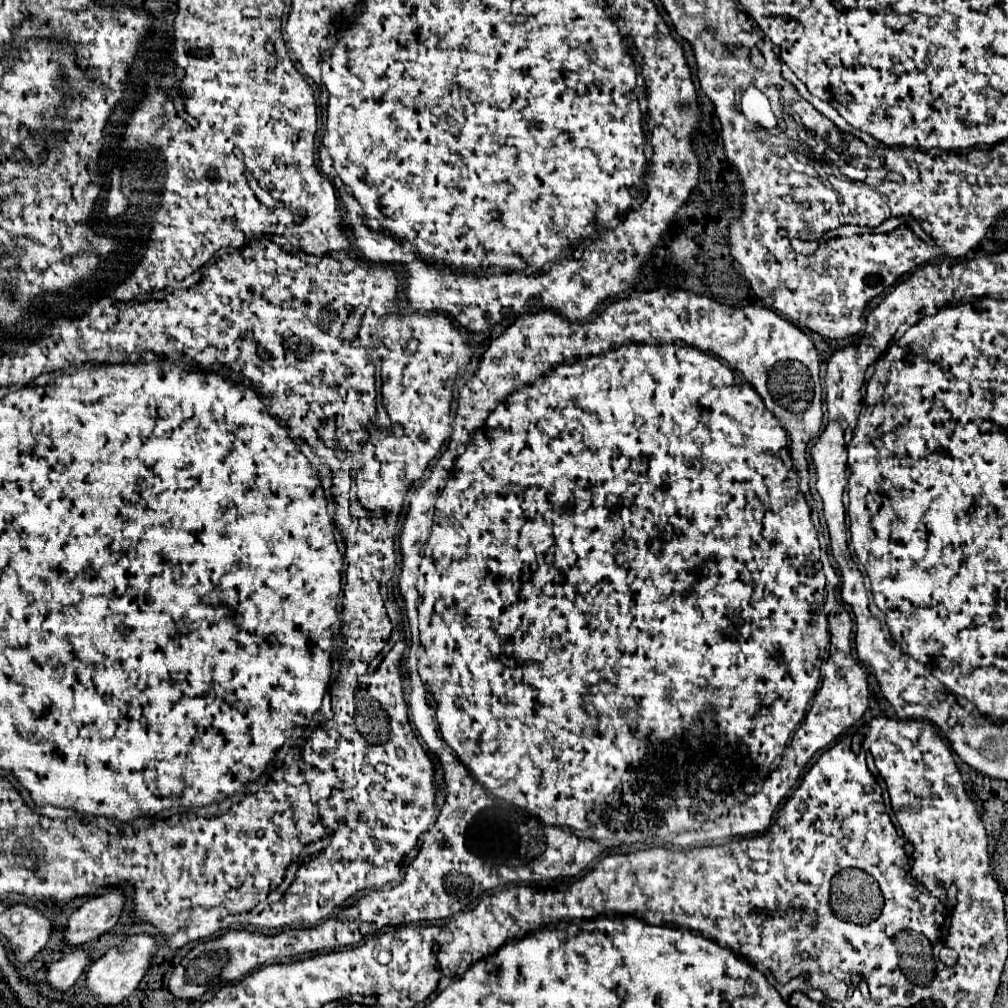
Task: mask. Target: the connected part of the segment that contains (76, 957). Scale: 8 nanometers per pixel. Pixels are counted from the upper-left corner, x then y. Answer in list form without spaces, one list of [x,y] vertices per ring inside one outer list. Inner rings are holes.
[[[76,948],[72,952],[68,952],[62,960],[58,960],[58,962],[54,962],[54,964],[50,964],[46,968],[46,980],[44,980],[44,984],[50,990],[66,992],[80,978],[80,974],[84,972],[84,968],[86,968],[88,962],[90,962],[88,952],[82,950],[82,948]]]

